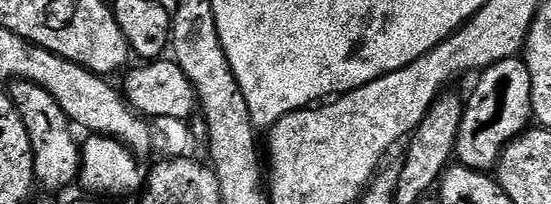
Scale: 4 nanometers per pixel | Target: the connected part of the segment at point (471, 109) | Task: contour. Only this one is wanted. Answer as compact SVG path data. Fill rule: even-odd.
M519 56L499 61L497 65L492 65L489 69L483 70L479 77L480 82L477 83L472 98L467 98L464 107L464 118L460 121L460 134L456 137L455 156L458 158L459 164L466 166L468 169L488 171L491 170L491 165L493 168L499 162L504 148L515 137L520 136L529 128L530 122L533 120L532 84L530 83L528 68Z

